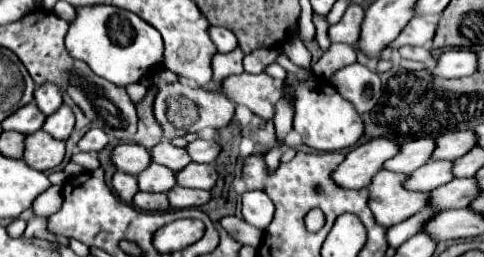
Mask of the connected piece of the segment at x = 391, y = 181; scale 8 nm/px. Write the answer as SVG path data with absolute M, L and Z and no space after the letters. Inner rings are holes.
M381 170L373 178L369 186L369 206L381 226L399 224L429 204L429 194L405 188L407 178L409 174L399 174L391 170Z

